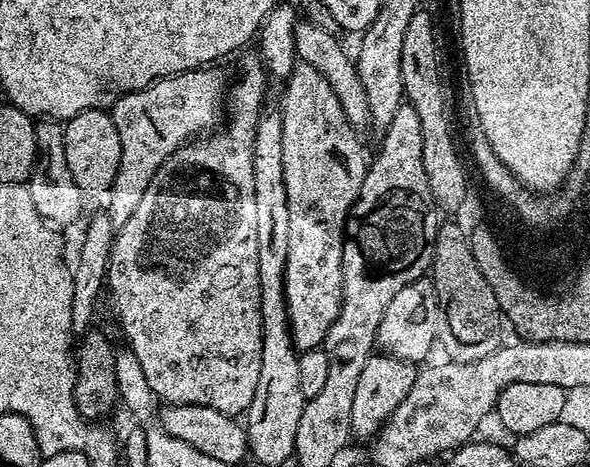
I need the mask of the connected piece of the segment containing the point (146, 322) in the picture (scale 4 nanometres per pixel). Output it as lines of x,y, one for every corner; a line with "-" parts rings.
254,56
247,57
243,61
243,70
239,73
239,78
234,78
233,84
229,89
229,96
225,101
225,113
227,109
227,126
223,130
212,132
210,135
200,136
198,139
192,139
186,145
181,145
173,151
173,155
169,155
165,159
165,163
161,163
161,167
157,167
157,171
153,175
153,179
147,182
145,187
145,195
141,195
141,203
137,203
137,211
133,211
133,215
129,215
129,219
123,226
117,230
115,234
115,242
111,245
111,254
109,255
109,263
107,264
106,288
110,291
111,301
115,304
115,313
119,316
119,325
123,328
123,337
126,348
131,350
133,356
137,359
137,363
141,363
141,371
145,373
145,383
155,394
160,402
170,403
172,405
191,404
200,405
201,407
211,407
214,411
219,411
228,415
246,414
249,403
253,403
253,391
257,391
257,375
261,375
261,343
263,342
263,316
259,310
259,264
257,263
257,239
255,238
255,216
257,215
257,207
253,203
253,165
251,159
251,147
255,138
255,128
259,122
261,114
264,112
263,96
269,90
269,82
267,73
263,70
262,64

